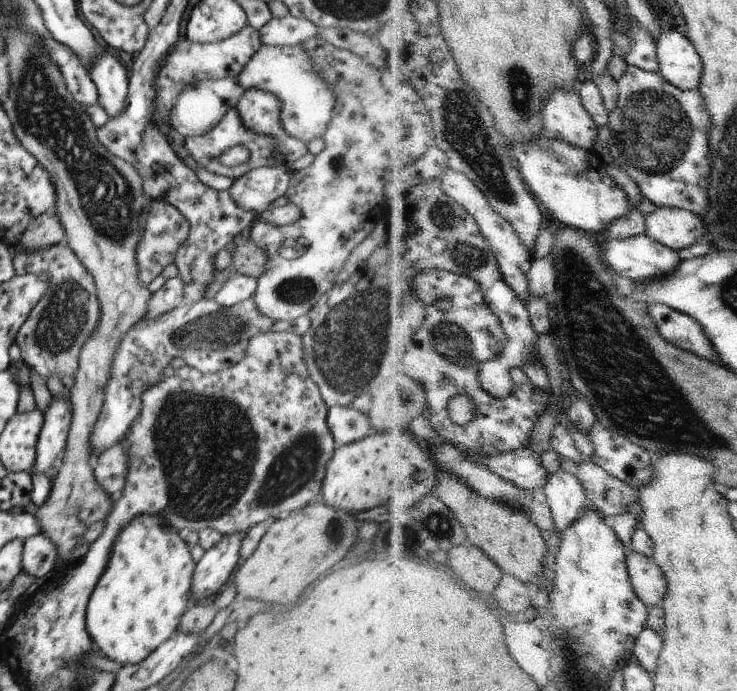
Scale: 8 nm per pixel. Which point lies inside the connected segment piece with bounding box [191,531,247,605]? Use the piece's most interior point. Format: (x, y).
(212, 572)

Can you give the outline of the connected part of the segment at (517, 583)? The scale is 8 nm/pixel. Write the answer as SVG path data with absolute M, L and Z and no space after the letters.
M505 574L501 585L493 593L493 597L500 606L512 616L517 613L526 612L532 606L532 592L526 582L519 580L516 576Z

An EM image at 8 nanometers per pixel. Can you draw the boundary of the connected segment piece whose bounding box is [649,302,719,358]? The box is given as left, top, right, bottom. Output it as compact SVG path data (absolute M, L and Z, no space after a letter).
M653 302L649 306L649 312L656 322L656 328L660 326L662 334L666 334L670 342L686 350L694 350L696 354L702 354L706 358L719 358L713 340L696 318L665 303Z

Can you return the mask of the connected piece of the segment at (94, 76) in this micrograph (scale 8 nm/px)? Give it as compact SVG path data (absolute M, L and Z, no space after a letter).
M107 51L89 64L87 72L96 86L100 106L109 118L118 115L123 110L128 93L127 68L111 51Z

